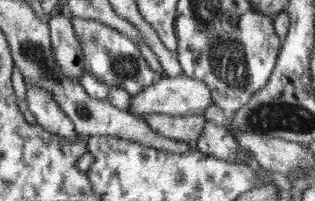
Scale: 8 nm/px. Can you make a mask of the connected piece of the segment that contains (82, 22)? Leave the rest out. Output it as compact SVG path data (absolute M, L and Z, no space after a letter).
M71 16L70 20L73 22L75 33L82 44L85 70L104 82L109 88L121 87L132 97L150 87L157 80L155 71L149 67L137 45L127 38L127 33L121 33L93 18Z

